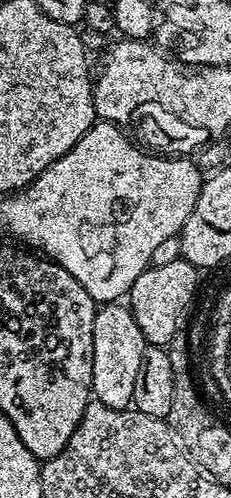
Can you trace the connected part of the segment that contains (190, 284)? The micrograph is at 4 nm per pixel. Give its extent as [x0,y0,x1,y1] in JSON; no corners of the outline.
[126,259,201,346]

